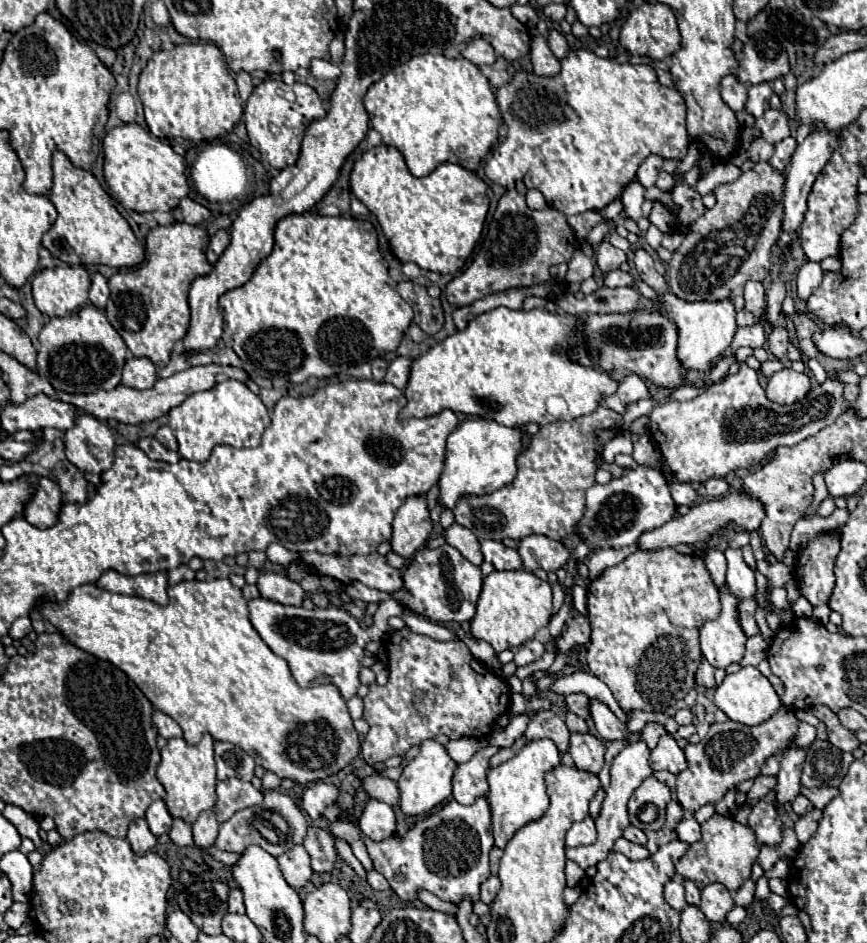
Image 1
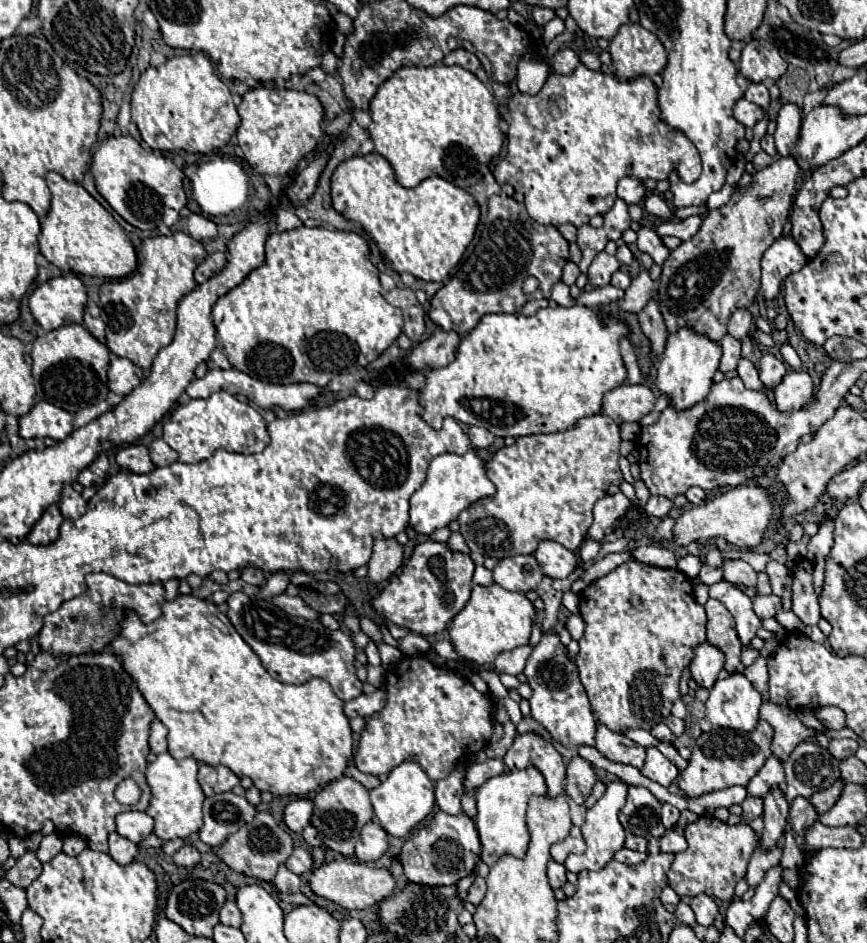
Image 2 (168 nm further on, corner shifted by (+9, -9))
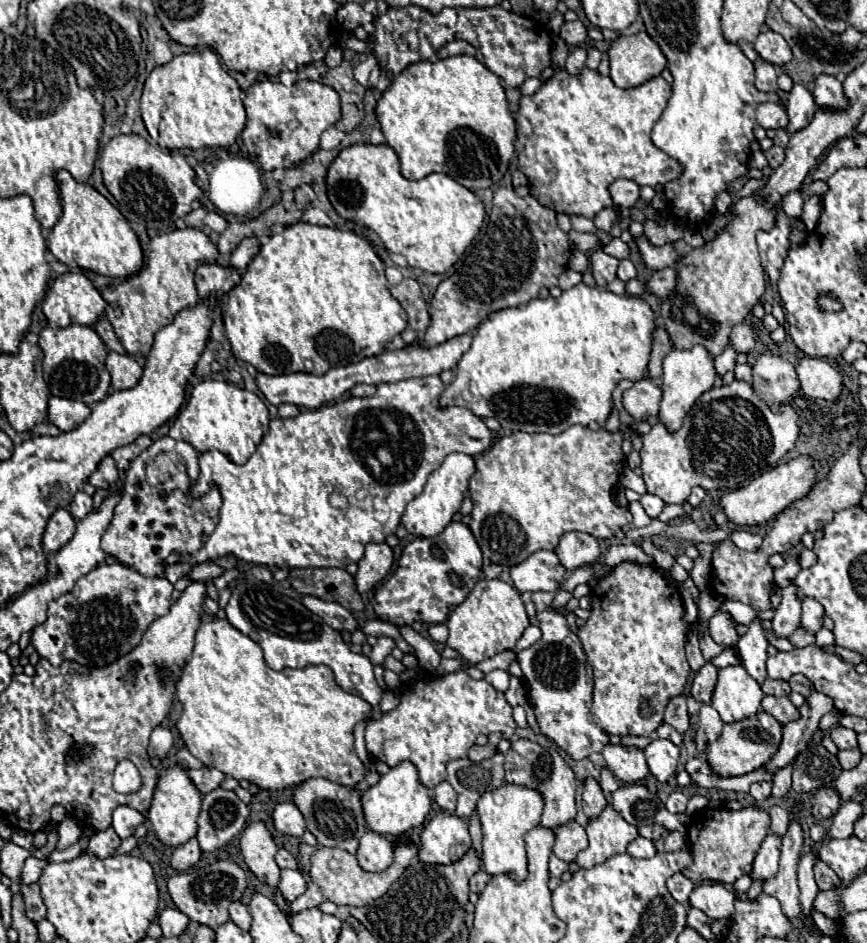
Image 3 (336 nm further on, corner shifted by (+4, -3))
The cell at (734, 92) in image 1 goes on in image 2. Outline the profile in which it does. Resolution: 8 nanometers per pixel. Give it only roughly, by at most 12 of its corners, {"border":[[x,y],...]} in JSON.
{"border":[[738,98],[732,116],[740,124],[752,128],[766,112],[752,102]]}

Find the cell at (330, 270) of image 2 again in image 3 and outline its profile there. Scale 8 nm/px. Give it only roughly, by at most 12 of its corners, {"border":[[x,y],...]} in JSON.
{"border":[[347,220],[269,236],[222,306],[263,374],[381,354],[407,326]]}

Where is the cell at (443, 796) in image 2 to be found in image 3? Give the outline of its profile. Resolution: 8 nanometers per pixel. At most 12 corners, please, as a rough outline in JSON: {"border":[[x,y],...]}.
{"border":[[445,780],[435,788],[435,802],[453,812],[457,794]]}

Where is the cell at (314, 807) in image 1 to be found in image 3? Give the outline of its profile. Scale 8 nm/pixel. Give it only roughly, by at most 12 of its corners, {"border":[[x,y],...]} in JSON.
{"border":[[293,802],[277,804],[273,826],[283,836],[301,836],[305,822]]}

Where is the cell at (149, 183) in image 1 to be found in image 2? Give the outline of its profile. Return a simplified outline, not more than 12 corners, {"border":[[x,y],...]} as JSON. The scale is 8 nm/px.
{"border":[[110,136],[90,172],[128,224],[172,226],[182,170],[132,136]]}

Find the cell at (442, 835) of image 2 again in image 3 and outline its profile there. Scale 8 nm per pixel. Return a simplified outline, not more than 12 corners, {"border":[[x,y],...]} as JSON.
{"border":[[439,812],[421,832],[419,860],[453,864],[471,848],[467,822]]}

